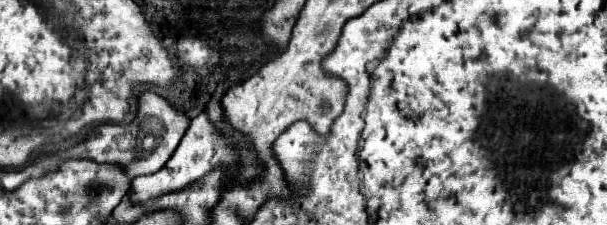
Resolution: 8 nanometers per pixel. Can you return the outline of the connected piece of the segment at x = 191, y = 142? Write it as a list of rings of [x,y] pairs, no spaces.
[[[199,114],[197,118],[191,120],[191,126],[189,126],[187,134],[183,136],[183,140],[177,146],[177,150],[173,152],[173,156],[169,158],[167,166],[163,166],[163,170],[155,172],[155,174],[149,174],[149,176],[143,176],[143,178],[137,176],[133,180],[133,184],[131,184],[133,186],[133,202],[141,202],[141,200],[161,196],[165,192],[181,190],[187,184],[191,184],[193,180],[205,176],[213,168],[217,168],[217,166],[223,166],[223,168],[231,166],[233,160],[235,160],[235,154],[227,144],[229,144],[227,138],[217,134],[217,128],[207,120],[207,114]]]

